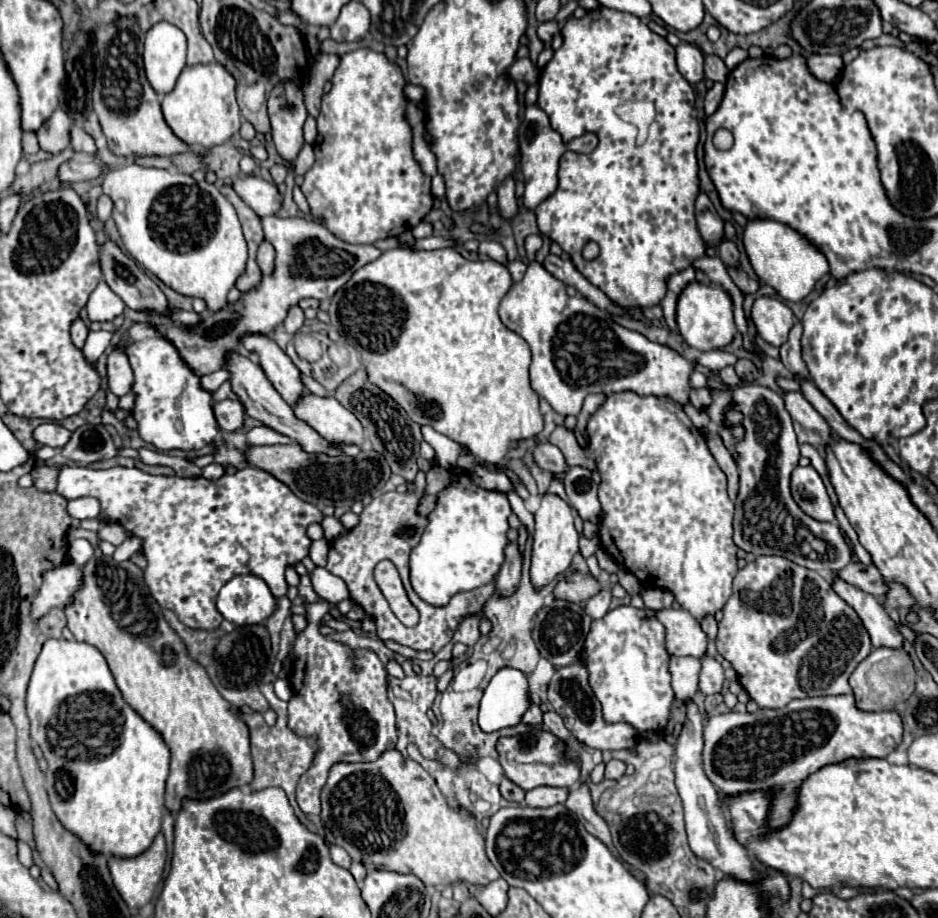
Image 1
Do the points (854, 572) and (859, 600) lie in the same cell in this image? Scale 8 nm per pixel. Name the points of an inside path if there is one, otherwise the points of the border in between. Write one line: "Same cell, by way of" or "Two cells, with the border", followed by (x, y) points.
Two cells, with the border (838, 572), (839, 577), (843, 581), (851, 583), (851, 585), (859, 587), (859, 589), (883, 601)

